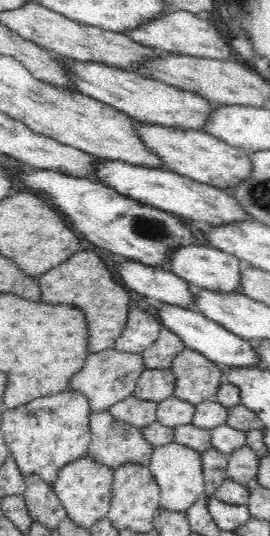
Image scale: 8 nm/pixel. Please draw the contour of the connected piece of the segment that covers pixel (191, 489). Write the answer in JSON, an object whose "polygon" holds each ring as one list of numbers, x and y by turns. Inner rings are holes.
{"polygon":[[176,442,156,446,153,449,148,468,160,486,159,508,167,511,186,512,200,497,206,495,201,453]]}

